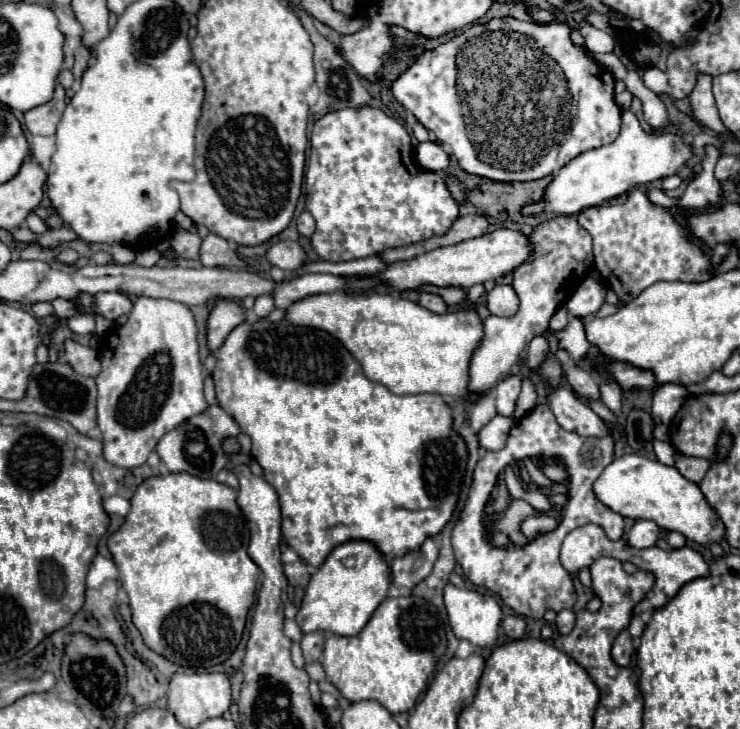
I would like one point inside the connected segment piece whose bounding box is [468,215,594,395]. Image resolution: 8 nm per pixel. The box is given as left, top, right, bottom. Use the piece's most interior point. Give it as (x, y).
(562, 249)

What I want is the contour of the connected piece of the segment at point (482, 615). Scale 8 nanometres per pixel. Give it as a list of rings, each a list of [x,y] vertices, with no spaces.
[[[448,583],[444,587],[444,603],[446,603],[450,627],[458,639],[466,639],[476,647],[492,647],[496,643],[498,631],[500,631],[500,621],[502,621],[502,609],[494,597],[482,595],[474,589],[454,587]]]

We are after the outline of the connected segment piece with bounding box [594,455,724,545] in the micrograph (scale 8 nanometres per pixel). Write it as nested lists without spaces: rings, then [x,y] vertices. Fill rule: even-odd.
[[[624,455],[614,459],[596,479],[594,493],[606,507],[622,517],[652,519],[658,527],[678,531],[694,543],[712,545],[724,539],[724,523],[708,505],[700,487],[682,477],[676,467],[662,465],[660,461],[652,461],[642,455]]]

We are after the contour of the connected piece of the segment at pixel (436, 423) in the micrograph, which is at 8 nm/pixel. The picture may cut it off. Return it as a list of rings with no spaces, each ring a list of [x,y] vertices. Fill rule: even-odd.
[[[284,319],[280,323],[268,323],[268,321],[256,321],[256,323],[240,323],[232,333],[226,337],[224,345],[216,351],[216,369],[212,373],[214,385],[216,385],[216,397],[220,407],[230,413],[238,425],[240,431],[250,435],[252,439],[252,457],[260,463],[264,469],[264,479],[276,489],[280,497],[282,507],[282,535],[286,543],[310,565],[318,567],[328,553],[348,541],[348,539],[370,539],[376,543],[376,547],[382,551],[386,559],[394,559],[404,555],[406,551],[420,549],[422,541],[430,535],[436,535],[442,531],[442,527],[450,521],[454,505],[460,495],[462,485],[462,473],[466,467],[466,445],[464,439],[458,437],[452,427],[452,415],[444,399],[436,393],[418,393],[418,395],[394,395],[390,389],[386,389],[380,383],[372,383],[364,377],[362,367],[358,361],[340,345],[340,341],[332,339],[328,333],[310,329],[310,327],[294,327],[286,323]]]

